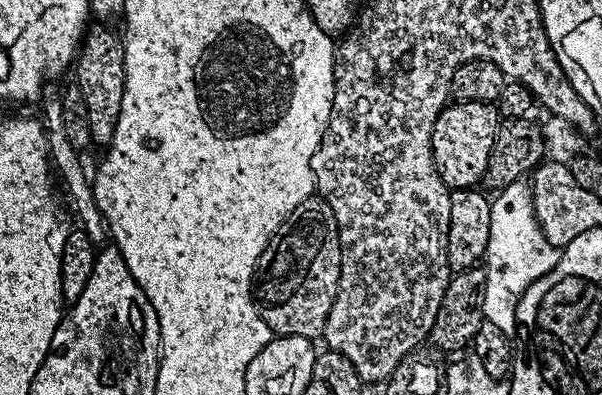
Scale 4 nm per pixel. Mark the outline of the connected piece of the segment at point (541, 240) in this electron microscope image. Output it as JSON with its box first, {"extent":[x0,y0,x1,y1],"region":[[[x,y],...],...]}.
{"extent":[483,180,560,338],"region":[[[519,180],[500,190],[491,201],[491,235],[487,239],[483,262],[483,315],[486,321],[495,323],[503,335],[512,338],[517,332],[517,304],[523,291],[532,281],[547,275],[547,271],[551,271],[560,258],[560,252],[541,234],[537,216],[533,213],[530,186],[524,180]]]}

